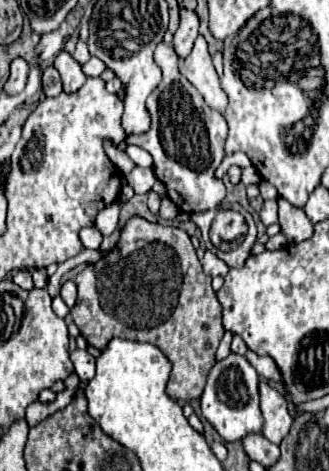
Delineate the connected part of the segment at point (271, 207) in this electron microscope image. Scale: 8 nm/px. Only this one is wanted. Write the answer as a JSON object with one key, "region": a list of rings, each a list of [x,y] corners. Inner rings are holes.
{"region":[[[265,200],[261,212],[259,212],[259,218],[265,226],[271,226],[273,222],[277,222],[277,202],[275,200]]]}

